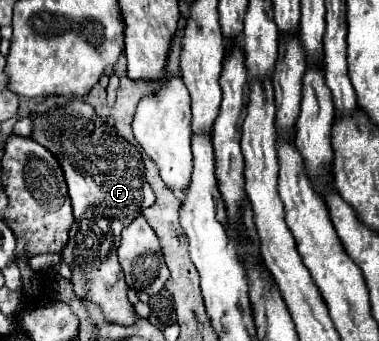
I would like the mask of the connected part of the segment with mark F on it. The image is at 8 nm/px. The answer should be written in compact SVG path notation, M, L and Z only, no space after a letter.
M62 97L60 103L50 107L46 113L30 113L30 119L34 121L30 139L34 139L42 147L46 147L50 153L54 153L54 157L58 157L58 163L62 165L62 171L66 177L68 195L72 199L74 225L70 229L70 241L68 241L68 247L64 249L62 257L72 265L74 293L78 299L98 303L106 321L114 321L120 325L132 325L138 315L126 297L128 285L124 281L124 273L118 263L116 251L120 245L122 229L126 225L130 225L146 207L150 207L154 203L152 187L144 177L146 169L142 165L142 155L138 153L136 147L132 147L126 139L122 139L102 117L98 117L94 107L90 107L80 97Z

